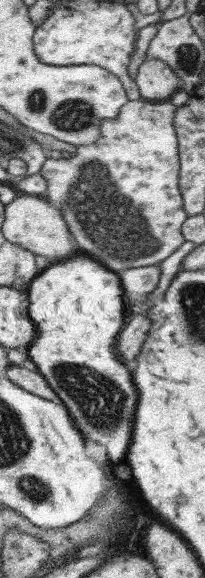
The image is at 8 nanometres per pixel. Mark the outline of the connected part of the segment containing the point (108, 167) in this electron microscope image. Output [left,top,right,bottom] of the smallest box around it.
[41,98,189,273]

